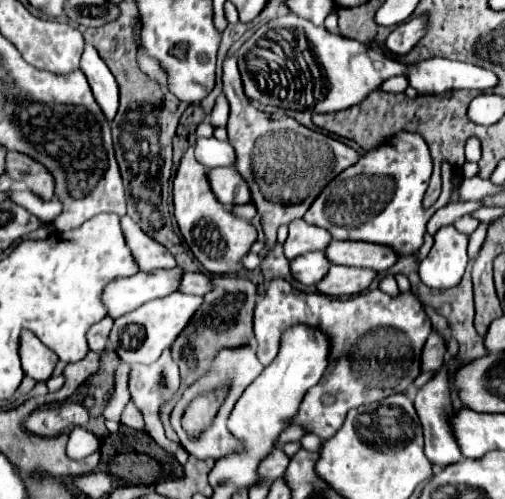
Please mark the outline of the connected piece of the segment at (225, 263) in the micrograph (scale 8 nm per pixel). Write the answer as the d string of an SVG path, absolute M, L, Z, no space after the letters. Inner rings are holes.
M189 147L179 163L173 181L173 207L179 231L197 257L197 261L213 275L235 275L241 271L241 257L247 255L255 243L257 231L249 221L235 217L225 205L219 205L215 195L209 189L207 171L193 157L193 147Z

